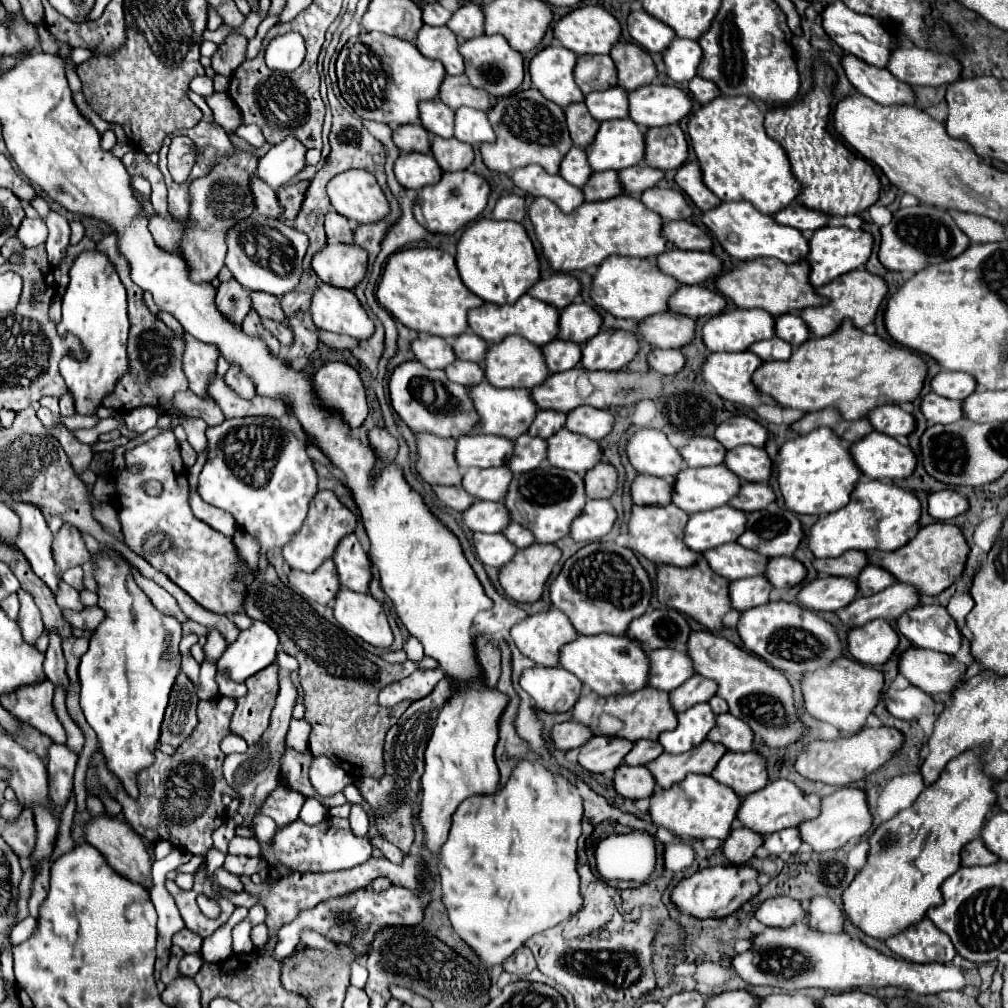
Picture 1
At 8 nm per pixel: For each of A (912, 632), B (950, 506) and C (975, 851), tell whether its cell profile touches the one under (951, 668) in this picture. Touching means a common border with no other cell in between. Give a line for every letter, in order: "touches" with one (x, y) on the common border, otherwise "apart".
A: touches (933, 650)
B: apart
C: apart

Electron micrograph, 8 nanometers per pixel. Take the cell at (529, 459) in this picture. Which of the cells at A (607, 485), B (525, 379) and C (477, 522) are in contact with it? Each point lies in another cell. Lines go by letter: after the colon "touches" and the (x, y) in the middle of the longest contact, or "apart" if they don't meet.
A: apart
B: apart
C: apart

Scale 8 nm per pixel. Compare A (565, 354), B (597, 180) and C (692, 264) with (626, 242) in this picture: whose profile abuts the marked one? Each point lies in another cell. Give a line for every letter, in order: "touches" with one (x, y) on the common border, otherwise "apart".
A: apart
B: touches (604, 199)
C: touches (660, 253)

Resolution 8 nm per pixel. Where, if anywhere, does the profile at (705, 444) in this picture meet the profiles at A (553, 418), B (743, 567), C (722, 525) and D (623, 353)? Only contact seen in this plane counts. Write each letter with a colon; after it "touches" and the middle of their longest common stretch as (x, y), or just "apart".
A: apart
B: apart
C: apart
D: apart

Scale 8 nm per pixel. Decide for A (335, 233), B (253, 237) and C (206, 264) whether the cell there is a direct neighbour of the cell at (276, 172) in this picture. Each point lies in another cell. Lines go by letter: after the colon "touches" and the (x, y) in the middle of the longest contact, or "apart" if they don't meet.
A: apart
B: apart
C: touches (257, 166)

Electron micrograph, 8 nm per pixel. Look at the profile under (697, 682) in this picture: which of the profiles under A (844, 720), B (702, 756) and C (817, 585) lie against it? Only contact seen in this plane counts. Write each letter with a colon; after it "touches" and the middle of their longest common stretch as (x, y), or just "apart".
A: apart
B: apart
C: apart

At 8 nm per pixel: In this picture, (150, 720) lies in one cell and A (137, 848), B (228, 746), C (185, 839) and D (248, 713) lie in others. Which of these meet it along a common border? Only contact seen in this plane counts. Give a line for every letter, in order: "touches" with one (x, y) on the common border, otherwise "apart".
A: apart
B: apart
C: touches (120, 780)
D: apart

